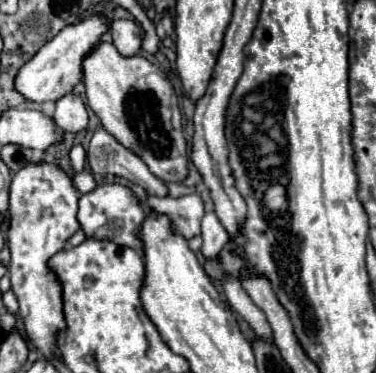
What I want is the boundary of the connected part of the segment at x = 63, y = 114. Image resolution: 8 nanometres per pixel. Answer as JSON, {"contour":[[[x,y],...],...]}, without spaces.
{"contour":[[[65,95],[57,101],[57,109],[53,115],[55,123],[69,133],[79,133],[87,127],[87,109],[79,95]]]}

